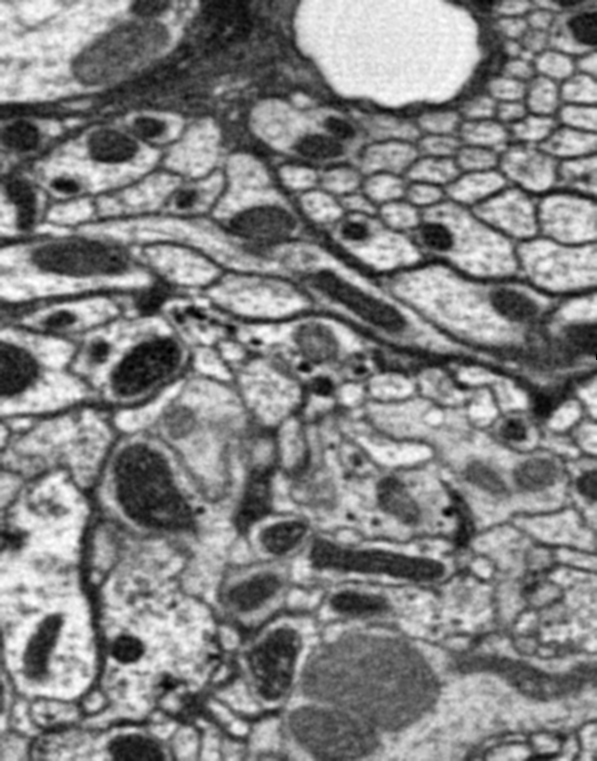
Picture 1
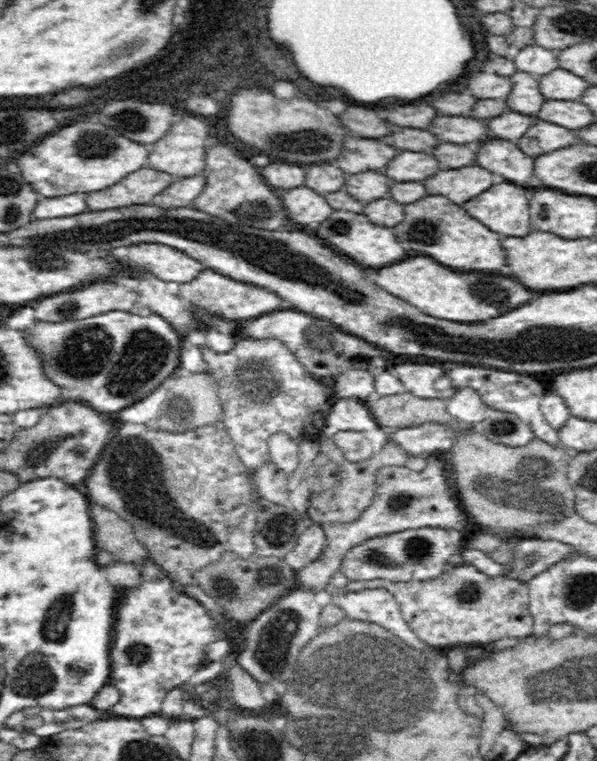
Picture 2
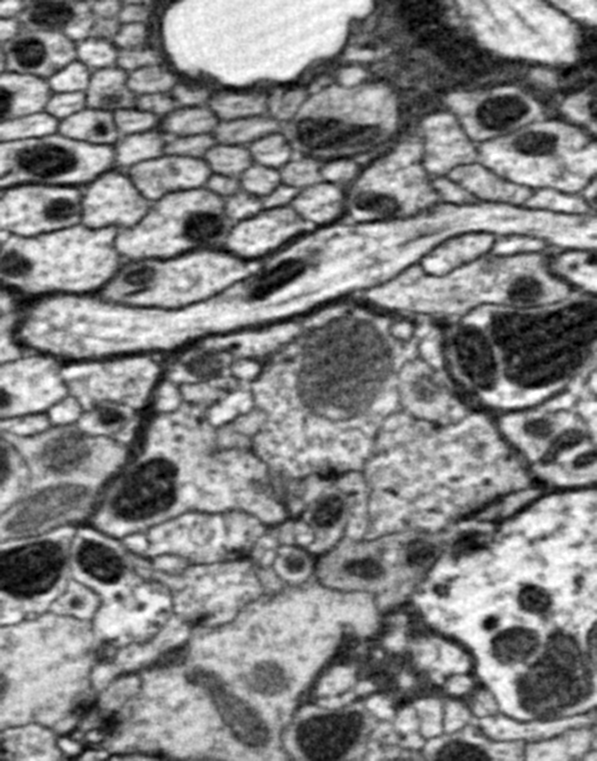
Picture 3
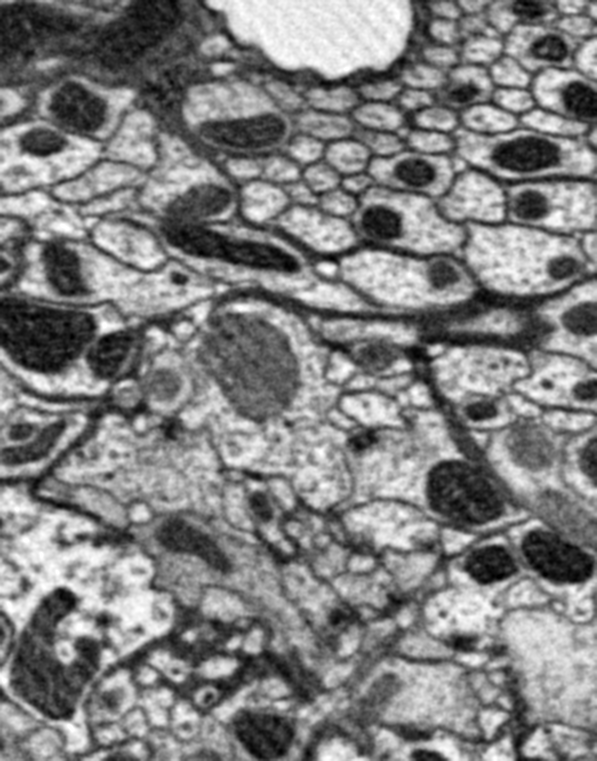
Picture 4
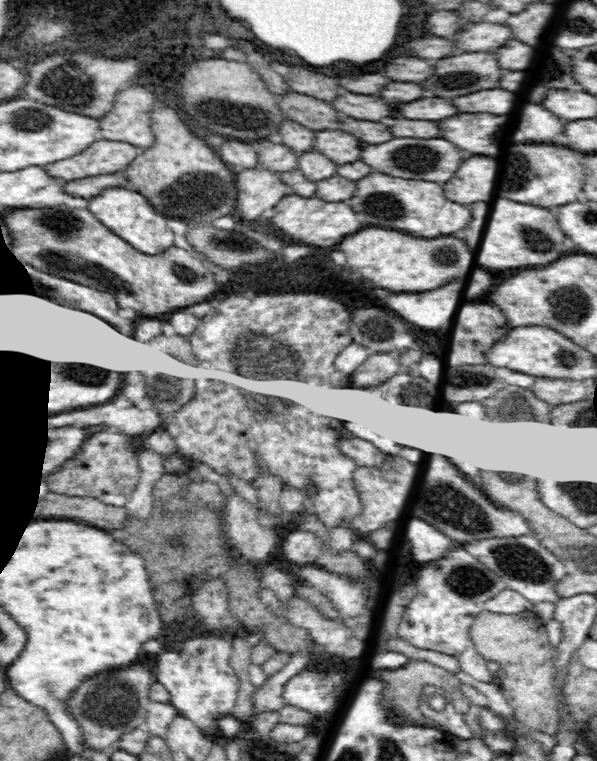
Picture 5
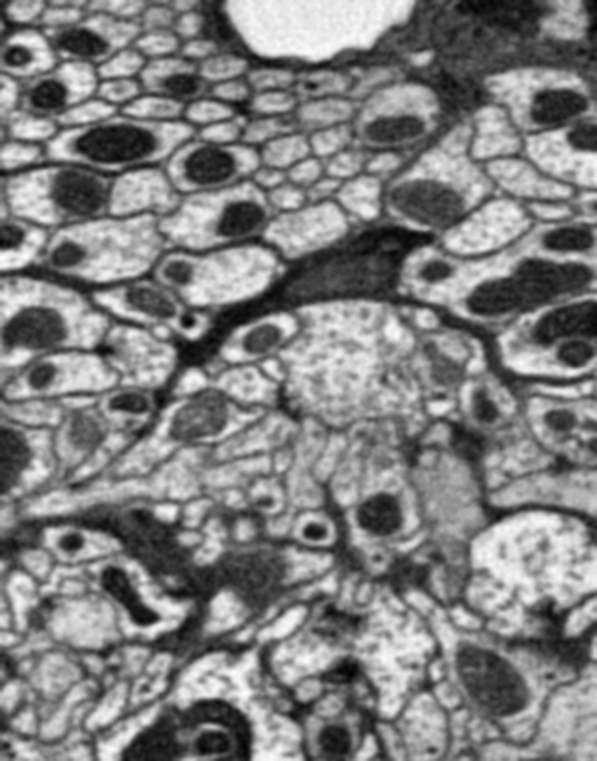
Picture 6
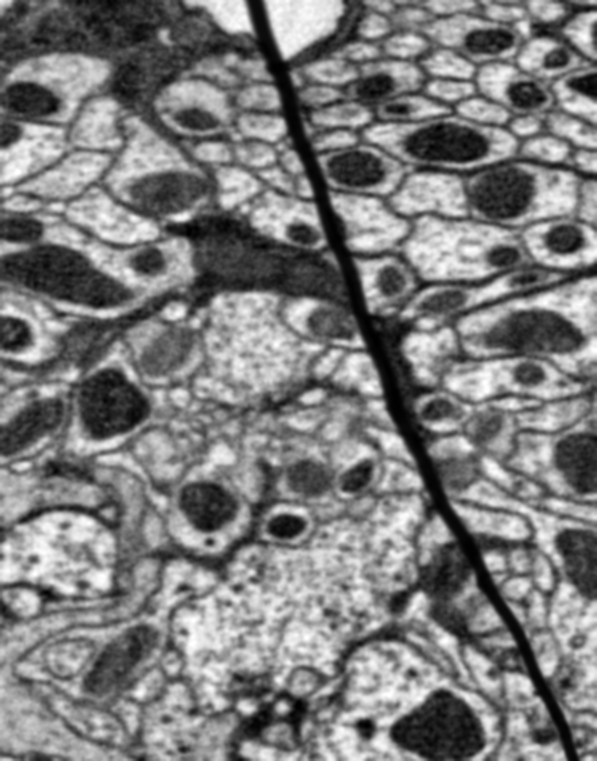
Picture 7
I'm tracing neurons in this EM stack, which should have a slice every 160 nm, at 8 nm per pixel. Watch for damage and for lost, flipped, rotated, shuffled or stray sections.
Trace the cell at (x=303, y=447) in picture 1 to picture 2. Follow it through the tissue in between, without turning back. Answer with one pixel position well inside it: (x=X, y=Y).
(x=283, y=449)

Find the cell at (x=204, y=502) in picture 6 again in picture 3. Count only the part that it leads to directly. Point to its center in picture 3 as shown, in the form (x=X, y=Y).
(x=203, y=539)

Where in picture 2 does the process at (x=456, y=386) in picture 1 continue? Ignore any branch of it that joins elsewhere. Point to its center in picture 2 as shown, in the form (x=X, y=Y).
(x=423, y=381)

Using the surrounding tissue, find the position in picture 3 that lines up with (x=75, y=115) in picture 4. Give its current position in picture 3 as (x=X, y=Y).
(x=521, y=115)

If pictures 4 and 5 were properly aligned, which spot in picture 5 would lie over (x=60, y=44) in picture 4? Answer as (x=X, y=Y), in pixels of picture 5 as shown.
(x=68, y=26)

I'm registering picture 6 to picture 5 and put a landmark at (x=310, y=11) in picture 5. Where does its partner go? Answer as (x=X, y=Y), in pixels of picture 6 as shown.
(x=295, y=19)

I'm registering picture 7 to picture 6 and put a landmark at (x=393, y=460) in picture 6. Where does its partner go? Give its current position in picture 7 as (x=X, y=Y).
(x=211, y=457)

